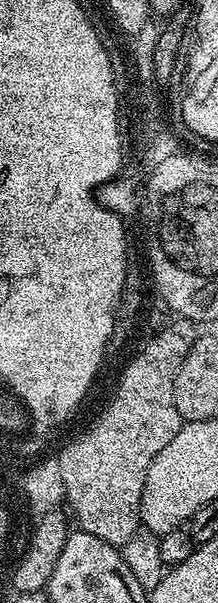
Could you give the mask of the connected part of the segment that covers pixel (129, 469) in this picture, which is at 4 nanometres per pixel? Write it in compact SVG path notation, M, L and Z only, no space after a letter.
M178 318L177 323L169 323L125 368L117 379L117 388L109 399L109 404L94 418L94 427L65 451L65 482L68 484L69 497L81 519L81 530L107 541L107 545L118 549L125 547L135 533L142 530L141 502L143 485L147 485L147 469L155 461L155 453L160 453L171 442L171 437L179 433L183 422L179 409L175 409L175 377L179 365L191 353L191 345L198 337L198 328L188 319Z

